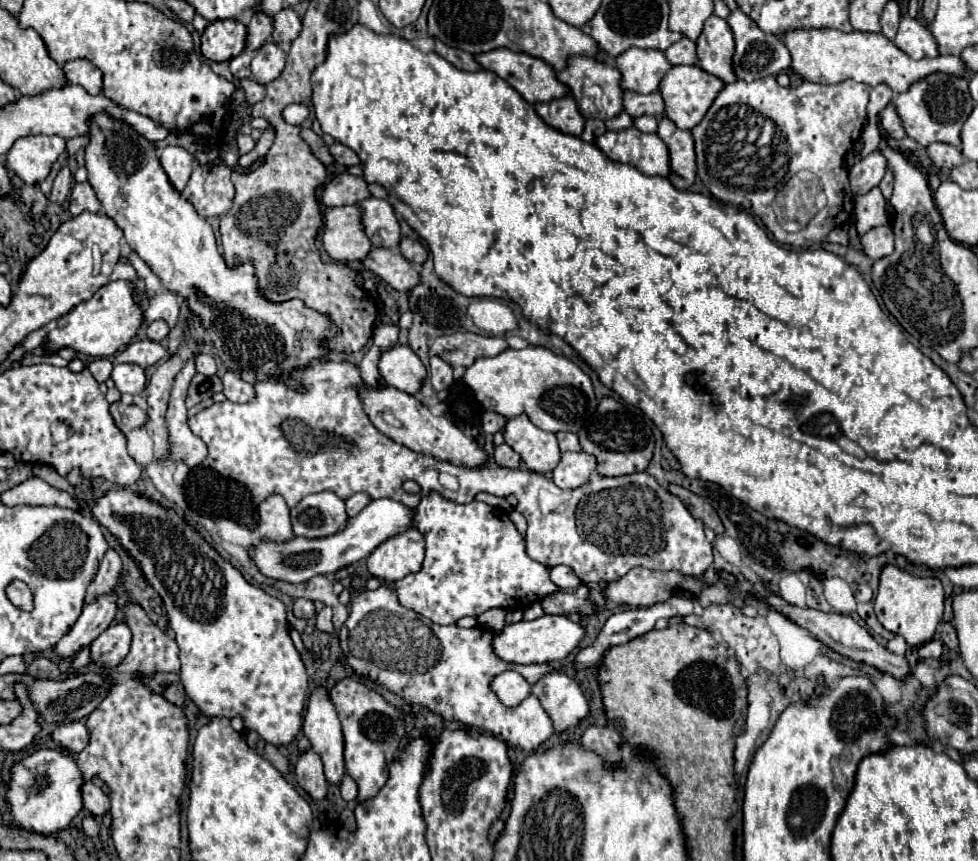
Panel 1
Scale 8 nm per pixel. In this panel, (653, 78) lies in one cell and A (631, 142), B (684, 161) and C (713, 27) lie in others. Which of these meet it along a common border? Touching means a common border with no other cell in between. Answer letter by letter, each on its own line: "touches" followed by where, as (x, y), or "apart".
A: apart
B: apart
C: apart

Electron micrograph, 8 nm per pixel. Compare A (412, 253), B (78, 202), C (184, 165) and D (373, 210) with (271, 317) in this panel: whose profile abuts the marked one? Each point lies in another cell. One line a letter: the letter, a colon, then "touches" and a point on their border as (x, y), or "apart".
A: apart
B: touches (95, 195)
C: touches (166, 174)
D: apart

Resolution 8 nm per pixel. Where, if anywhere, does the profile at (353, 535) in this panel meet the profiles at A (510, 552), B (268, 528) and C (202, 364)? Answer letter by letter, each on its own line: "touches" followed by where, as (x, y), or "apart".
A: touches (411, 518)
B: touches (276, 540)
C: apart

